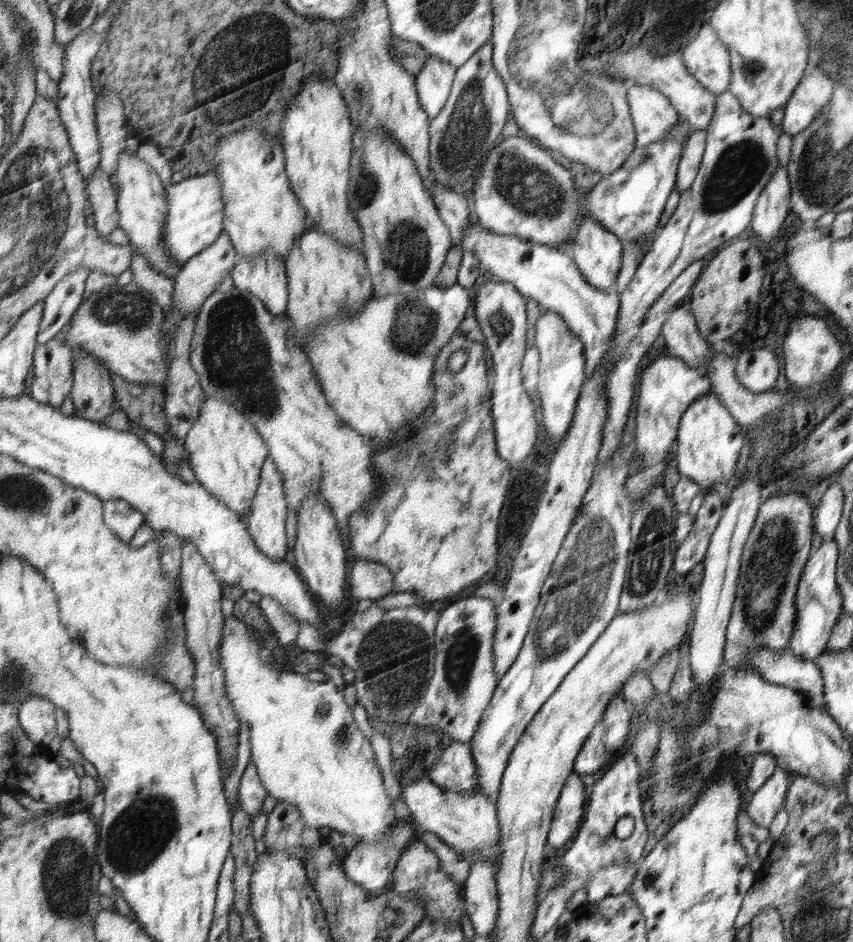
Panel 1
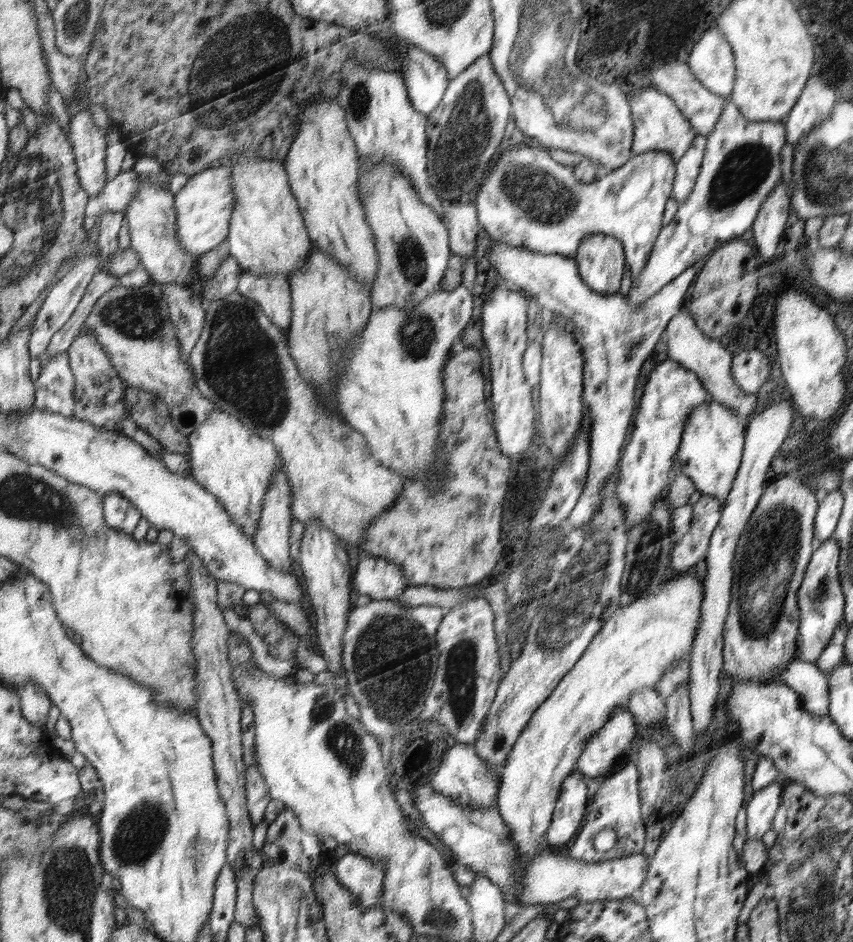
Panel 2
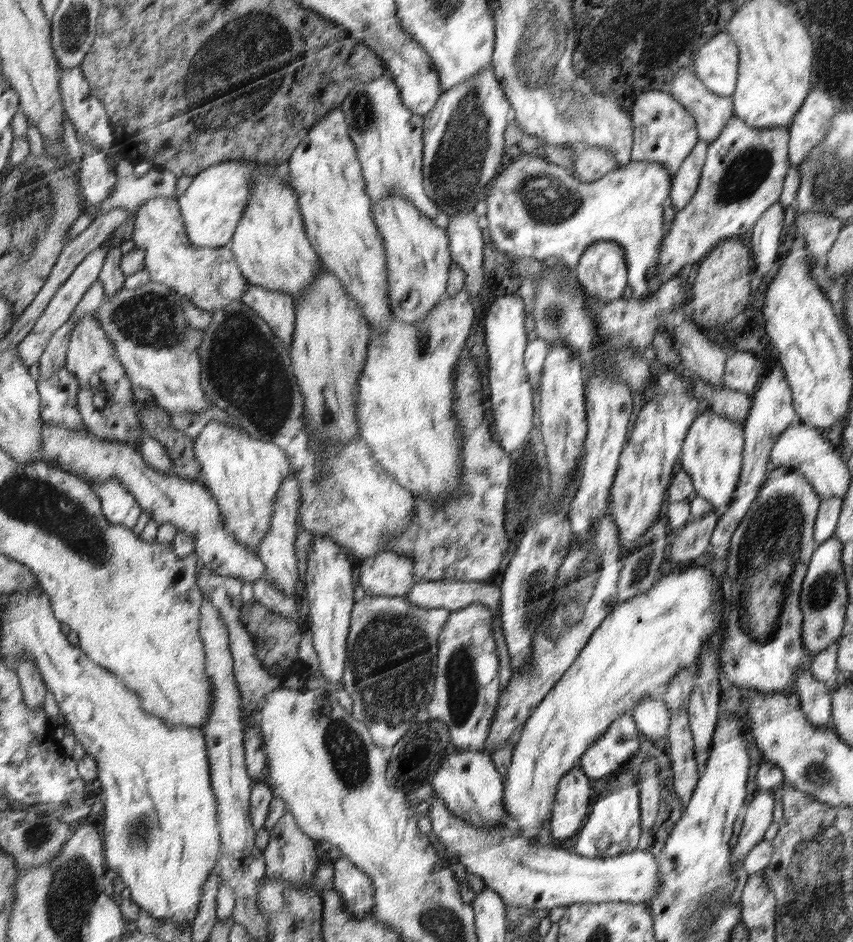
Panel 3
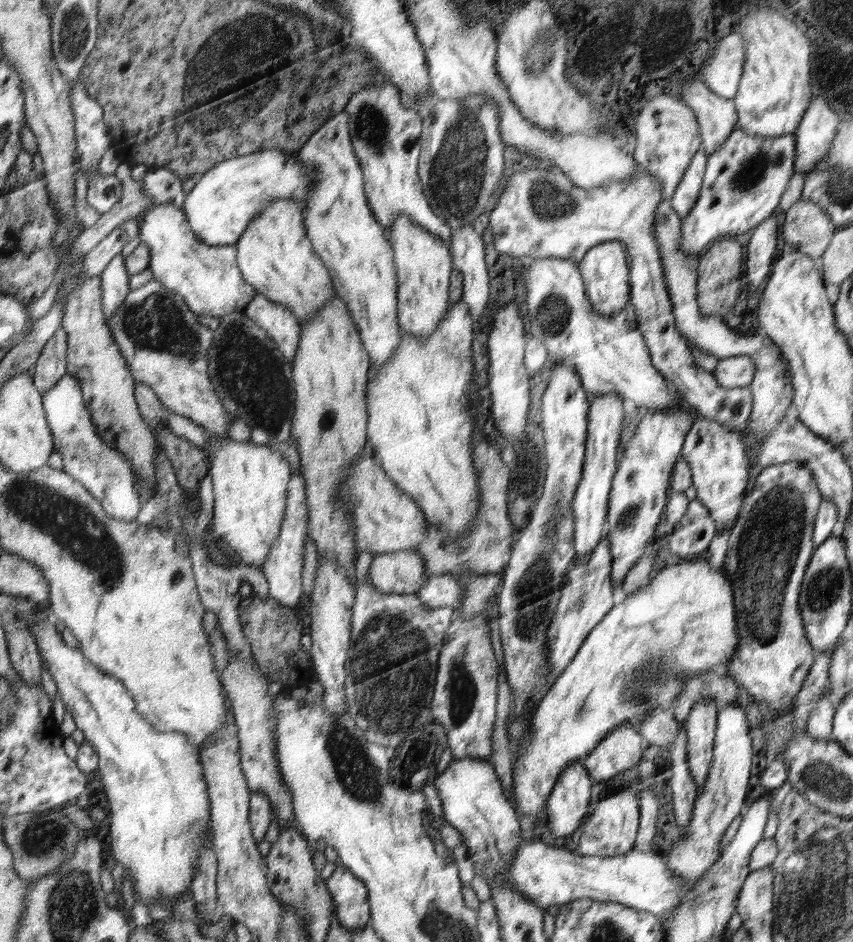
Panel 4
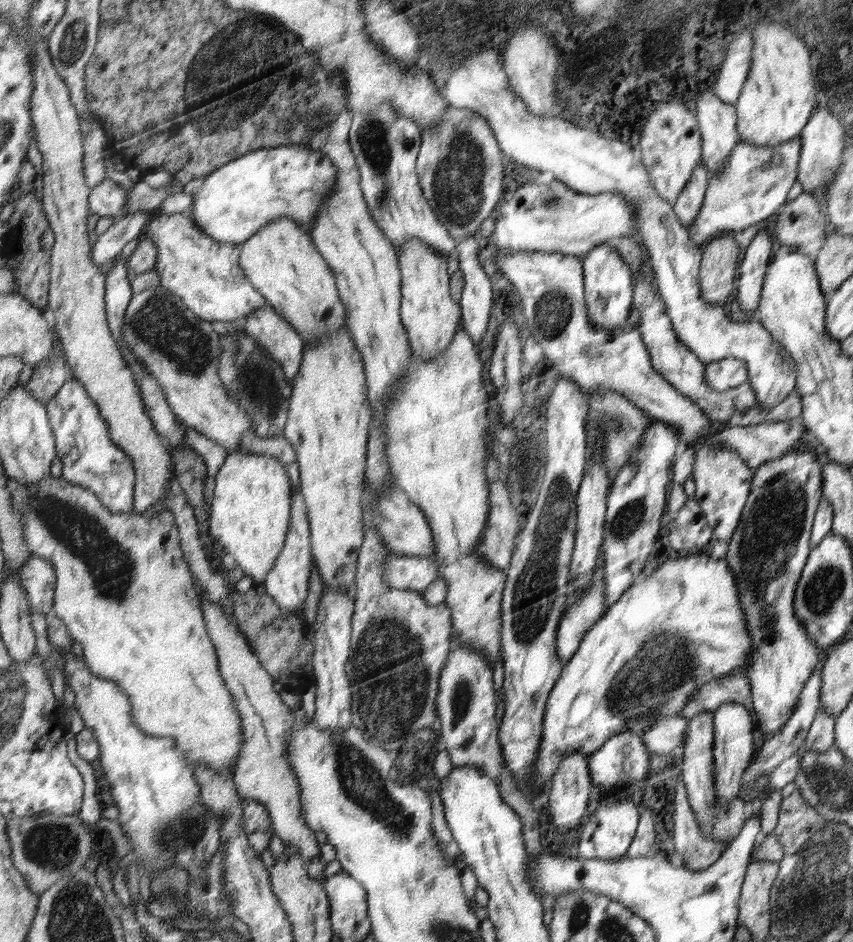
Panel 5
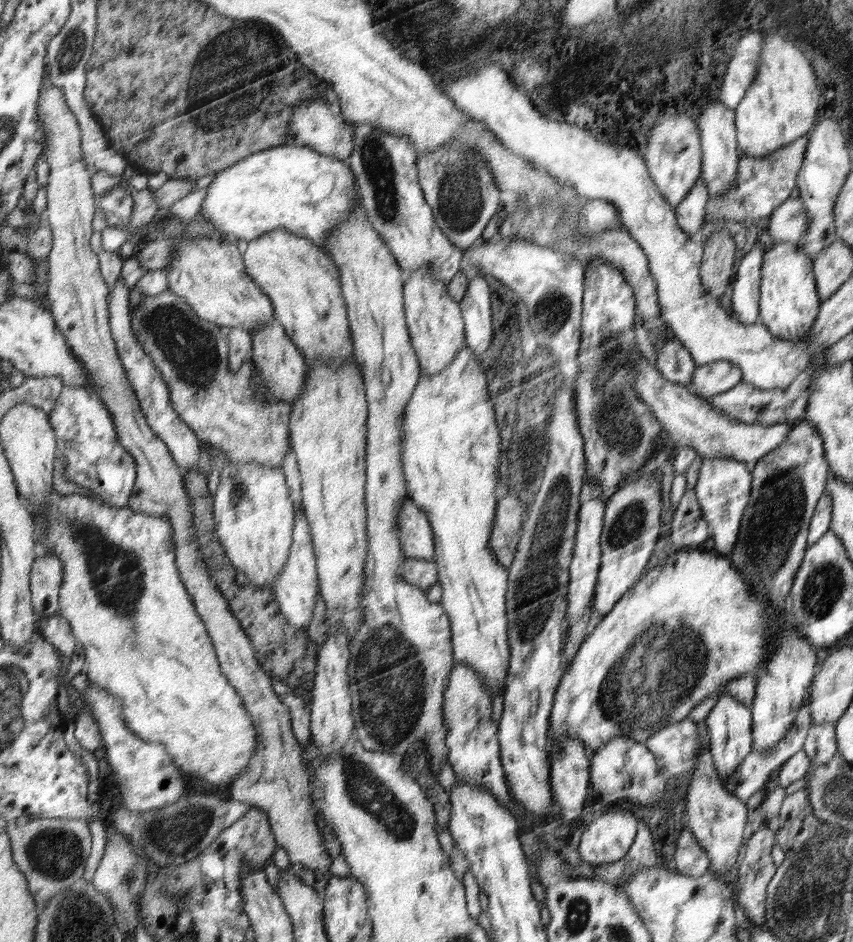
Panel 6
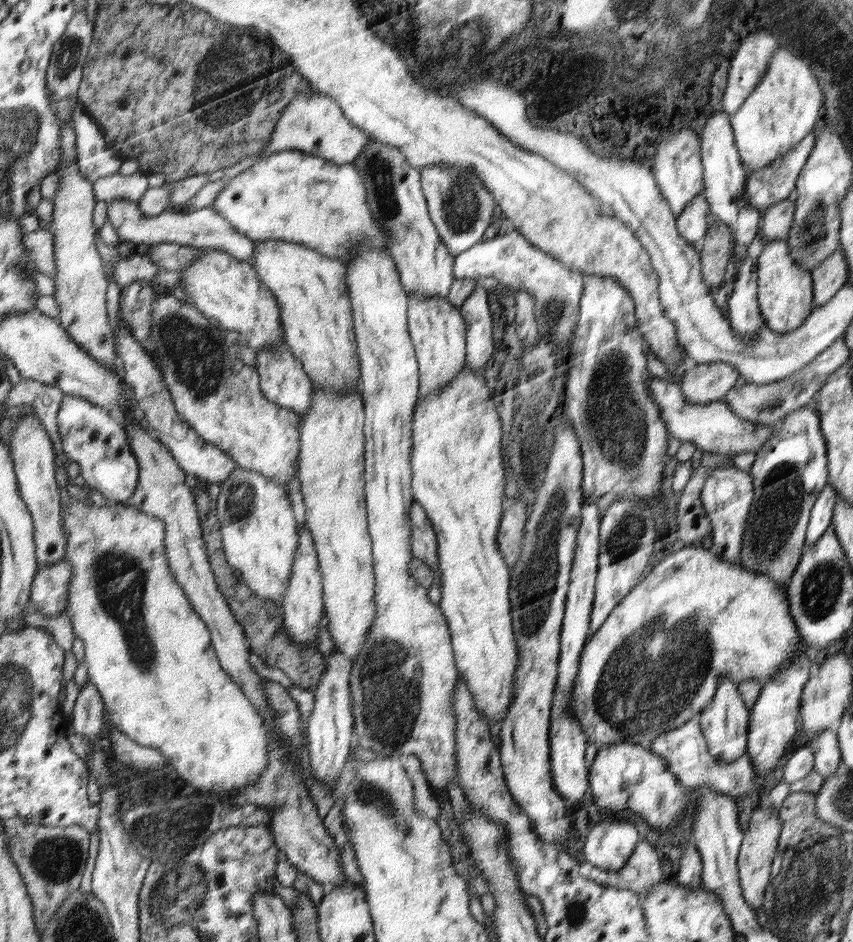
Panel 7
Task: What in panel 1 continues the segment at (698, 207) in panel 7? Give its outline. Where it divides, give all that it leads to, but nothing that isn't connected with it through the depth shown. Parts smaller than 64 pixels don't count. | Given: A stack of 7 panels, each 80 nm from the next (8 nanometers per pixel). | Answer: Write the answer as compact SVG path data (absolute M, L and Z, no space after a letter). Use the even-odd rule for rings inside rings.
M707 130L689 132L683 146L680 164L677 170L676 187L680 193L687 191L694 182L705 151Z

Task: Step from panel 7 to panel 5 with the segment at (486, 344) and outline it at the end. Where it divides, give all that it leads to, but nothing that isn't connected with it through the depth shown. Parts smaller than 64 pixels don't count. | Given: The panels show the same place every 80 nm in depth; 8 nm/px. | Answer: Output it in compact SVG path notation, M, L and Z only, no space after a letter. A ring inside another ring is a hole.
M474 236L457 240L459 268L464 275L464 287L460 300L461 318L464 319L464 329L469 333L474 345L484 338L492 308L492 288L484 269L480 268L478 260L478 244Z

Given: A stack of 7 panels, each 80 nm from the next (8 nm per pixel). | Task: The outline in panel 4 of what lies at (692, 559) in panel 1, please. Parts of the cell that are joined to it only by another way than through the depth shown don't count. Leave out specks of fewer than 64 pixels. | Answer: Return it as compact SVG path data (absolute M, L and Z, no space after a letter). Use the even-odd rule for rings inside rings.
M696 498L689 502L684 516L681 516L670 534L670 552L683 559L699 558L702 552L708 550L716 531L710 511Z

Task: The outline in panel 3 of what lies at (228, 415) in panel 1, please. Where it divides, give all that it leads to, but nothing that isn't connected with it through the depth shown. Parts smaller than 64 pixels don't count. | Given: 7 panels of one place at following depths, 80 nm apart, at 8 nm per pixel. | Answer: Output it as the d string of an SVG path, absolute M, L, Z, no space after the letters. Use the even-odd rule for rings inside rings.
M211 421L202 429L202 433L194 438L194 454L201 466L201 481L217 499L222 518L225 519L225 529L233 534L237 542L247 548L253 548L257 553L271 528L275 514L275 498L278 497L279 488L290 474L291 464L289 458L286 458L285 450L282 450L277 443L250 436L242 428L233 429L220 422Z

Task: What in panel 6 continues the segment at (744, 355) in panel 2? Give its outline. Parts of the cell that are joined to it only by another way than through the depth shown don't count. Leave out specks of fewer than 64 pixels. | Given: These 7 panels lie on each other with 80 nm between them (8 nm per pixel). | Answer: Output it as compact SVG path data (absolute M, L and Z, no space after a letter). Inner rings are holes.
M729 361L710 362L695 368L689 391L702 399L723 394L743 380L738 365Z

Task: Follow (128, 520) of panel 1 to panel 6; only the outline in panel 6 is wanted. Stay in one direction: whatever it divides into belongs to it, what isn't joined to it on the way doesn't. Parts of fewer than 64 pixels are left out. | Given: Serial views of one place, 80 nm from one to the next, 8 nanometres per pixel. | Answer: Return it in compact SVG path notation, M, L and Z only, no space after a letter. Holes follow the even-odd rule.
M63 386L52 412L49 412L49 422L57 432L57 450L66 458L64 474L66 481L86 486L106 505L120 508L128 506L136 487L137 463L133 455L122 446L105 403L100 402L98 396L88 388Z

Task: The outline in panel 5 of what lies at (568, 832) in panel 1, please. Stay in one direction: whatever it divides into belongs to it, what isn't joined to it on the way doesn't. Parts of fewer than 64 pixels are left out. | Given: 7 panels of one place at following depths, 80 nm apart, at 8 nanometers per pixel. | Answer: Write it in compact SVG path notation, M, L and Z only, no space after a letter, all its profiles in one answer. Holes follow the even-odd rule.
M570 753L556 768L550 780L550 801L547 811L554 827L560 830L574 828L590 798L590 772L584 753Z

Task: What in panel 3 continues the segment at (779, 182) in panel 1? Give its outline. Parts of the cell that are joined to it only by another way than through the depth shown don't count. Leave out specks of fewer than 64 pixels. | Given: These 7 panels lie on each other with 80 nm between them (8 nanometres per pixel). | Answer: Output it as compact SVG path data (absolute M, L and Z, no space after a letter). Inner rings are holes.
M780 201L775 202L758 219L752 230L752 249L754 266L753 271L758 274L767 273L778 257L778 246L780 246L780 234L784 224L784 210Z

